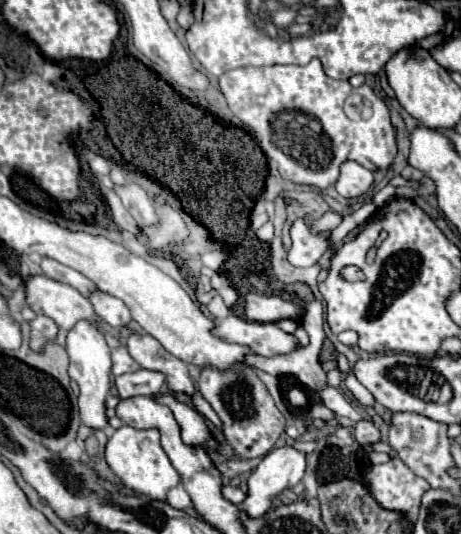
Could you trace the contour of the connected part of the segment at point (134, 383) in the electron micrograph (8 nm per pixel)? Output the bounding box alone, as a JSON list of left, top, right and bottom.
[115,370,165,398]

